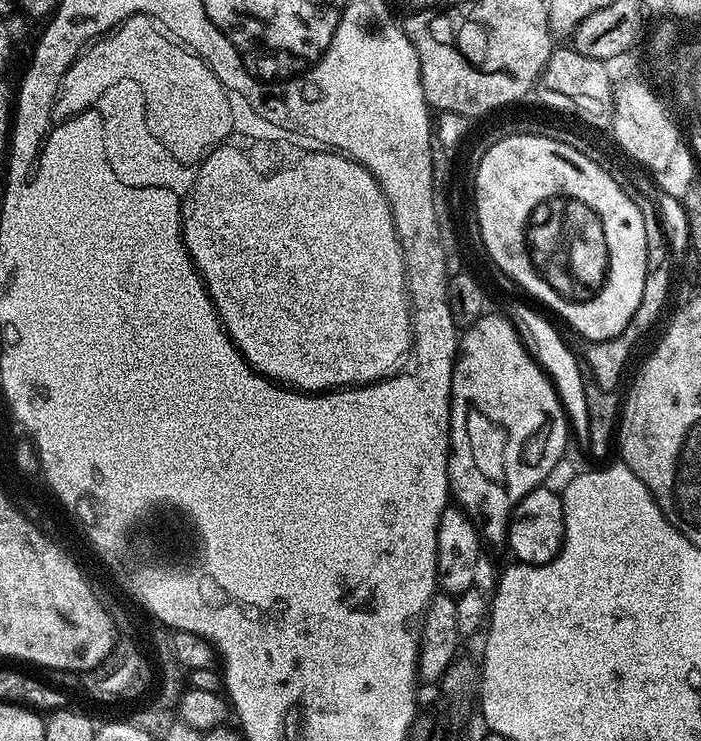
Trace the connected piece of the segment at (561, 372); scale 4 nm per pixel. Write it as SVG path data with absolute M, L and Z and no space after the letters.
M511 299L506 306L508 319L519 333L520 340L523 341L528 353L540 365L540 368L547 373L552 385L555 386L565 416L568 417L569 429L573 439L579 445L587 445L589 440L589 414L586 409L585 387L582 385L582 364L577 353L575 356L552 323L528 305L513 300Z

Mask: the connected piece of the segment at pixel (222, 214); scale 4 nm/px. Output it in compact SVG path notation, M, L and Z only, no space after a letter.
M267 141L252 144L248 152L240 152L240 148L224 148L224 152L216 152L216 156L212 156L212 160L204 165L194 194L187 203L187 217L182 221L184 245L216 305L216 313L220 315L225 332L260 375L305 394L323 394L329 390L375 384L378 380L399 373L400 363L407 356L409 359L414 348L408 279L404 277L404 252L396 236L392 208L376 179L361 164L331 150L313 150L304 146L302 151L296 152L299 146L299 143L295 143L292 148L268 148Z

